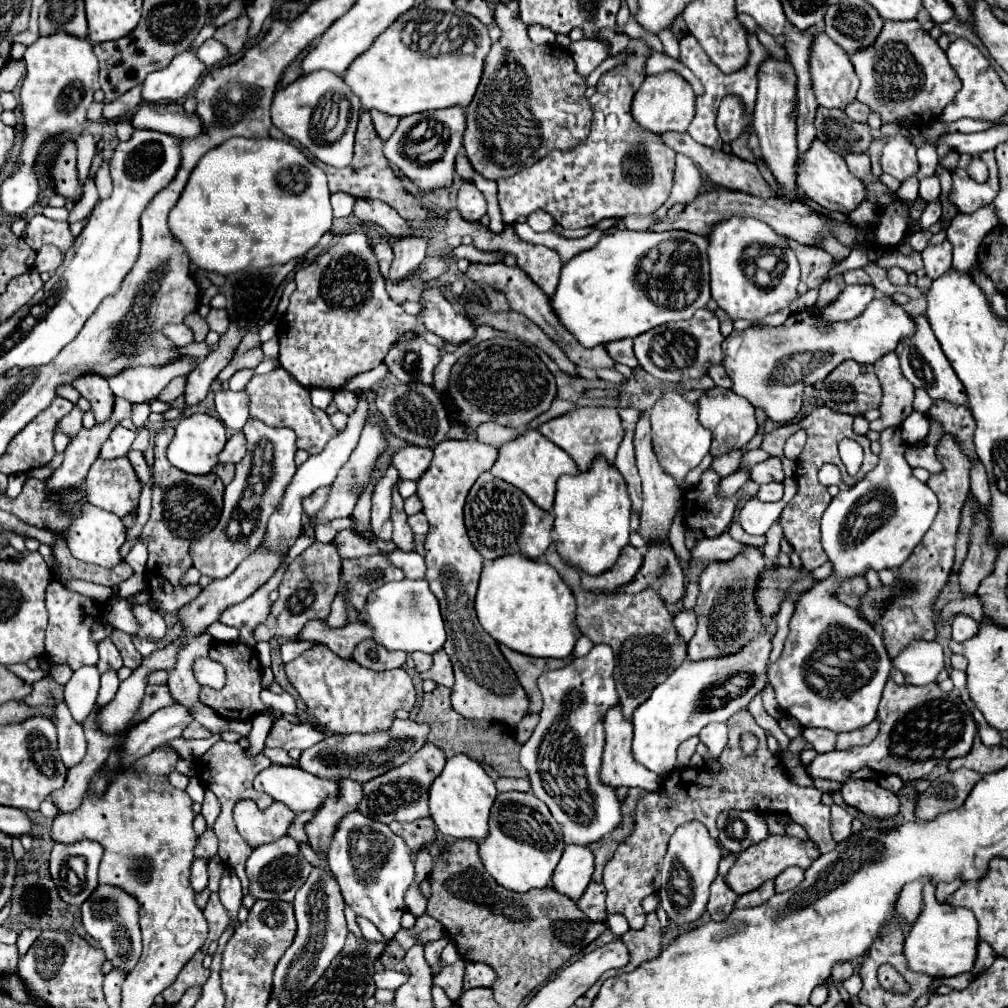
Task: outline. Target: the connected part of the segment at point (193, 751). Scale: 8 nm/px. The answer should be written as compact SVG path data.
M221 732L213 734L208 739L183 739L177 738L170 740L168 744L173 746L179 753L180 757L192 761L194 758L202 756L213 744L221 739Z

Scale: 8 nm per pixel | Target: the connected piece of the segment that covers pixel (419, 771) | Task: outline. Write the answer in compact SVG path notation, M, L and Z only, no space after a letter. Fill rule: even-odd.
M431 742L425 744L401 768L393 768L393 770L385 772L383 776L377 776L363 784L363 800L359 804L359 812L363 816L369 816L371 820L377 820L383 824L391 824L393 820L413 822L417 818L429 816L429 806L427 806L429 786L431 786L433 778L437 778L441 774L443 766L445 766L445 754L441 752L441 748L437 748Z

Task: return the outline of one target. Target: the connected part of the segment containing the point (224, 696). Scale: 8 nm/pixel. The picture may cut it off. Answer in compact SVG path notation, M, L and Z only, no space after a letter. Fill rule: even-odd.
M213 642L213 646L209 650L209 658L213 658L225 666L227 684L221 690L201 688L201 694L199 694L201 702L207 704L209 708L213 708L219 716L223 716L227 720L251 720L251 716L257 716L265 708L265 704L259 698L261 664L259 664L257 652L239 642Z

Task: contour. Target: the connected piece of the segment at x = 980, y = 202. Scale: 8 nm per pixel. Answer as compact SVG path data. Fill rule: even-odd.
M993 150L983 152L983 158L979 154L979 160L983 160L989 168L989 178L979 184L973 180L967 172L967 164L973 158L967 158L965 154L961 156L957 168L953 170L953 190L949 194L949 200L957 204L959 212L975 212L981 206L987 206L993 202L993 198L999 192L999 178L997 178L997 168L995 168L995 156Z

